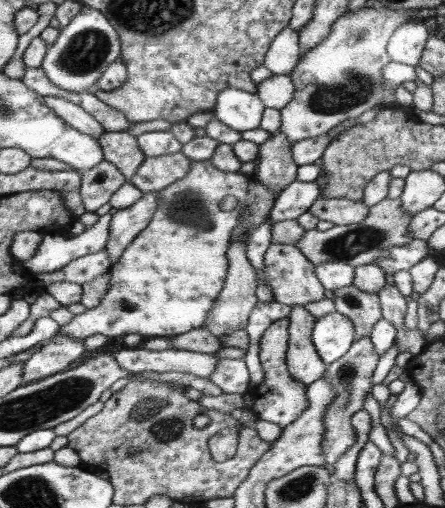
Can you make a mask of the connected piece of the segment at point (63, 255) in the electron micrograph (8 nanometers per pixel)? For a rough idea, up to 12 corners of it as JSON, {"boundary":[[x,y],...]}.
{"boundary":[[112,213],[70,238],[42,233],[21,261],[33,275],[64,268],[106,247]]}

